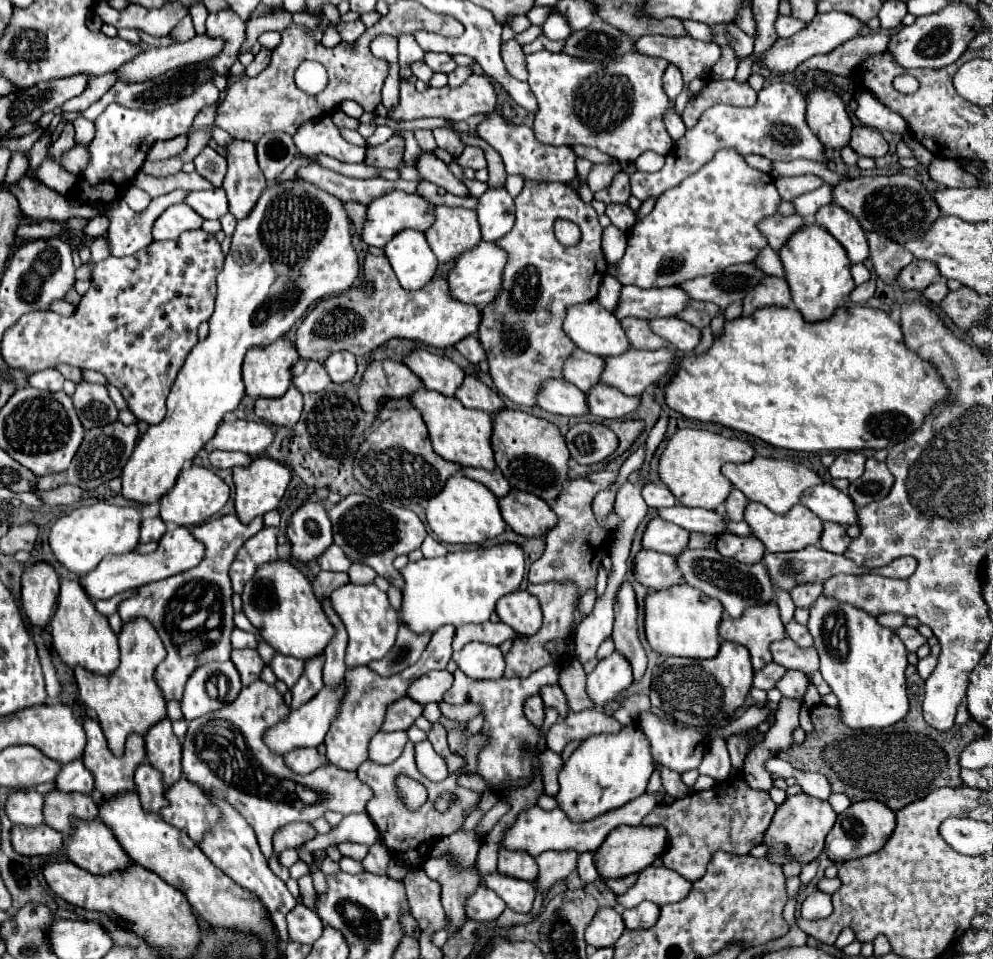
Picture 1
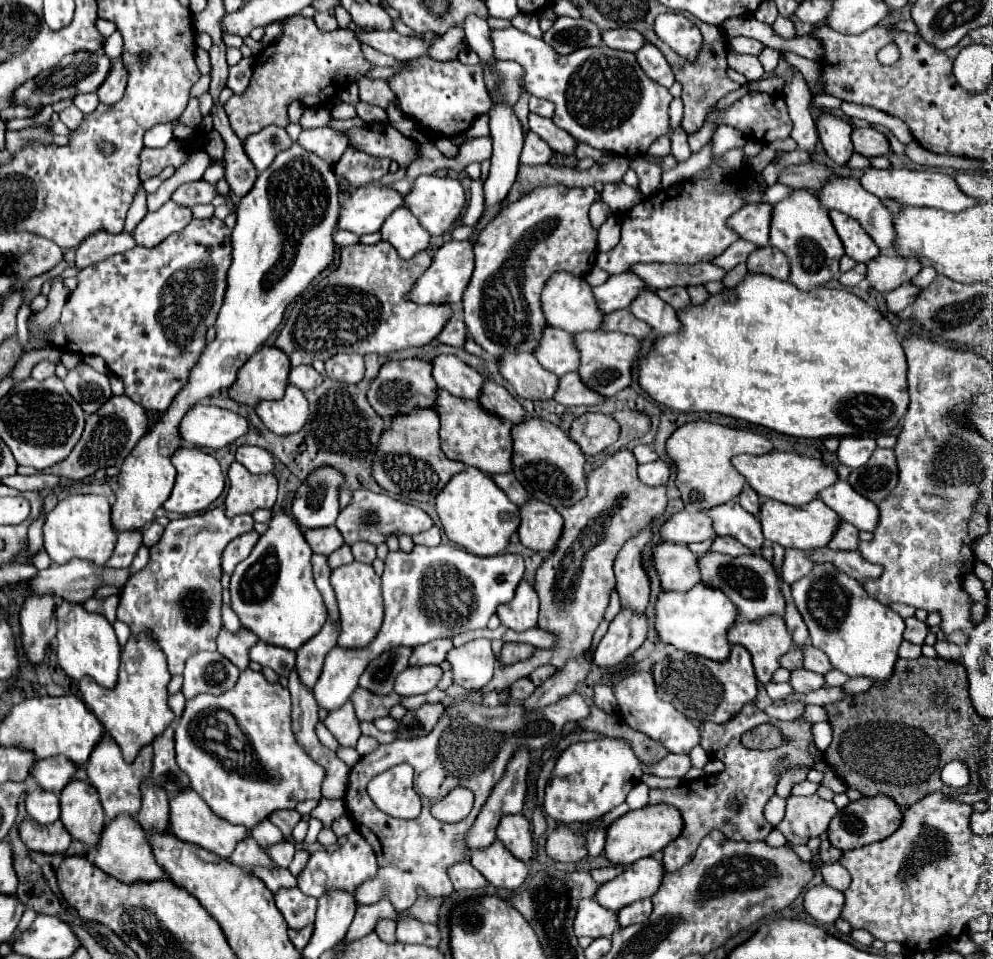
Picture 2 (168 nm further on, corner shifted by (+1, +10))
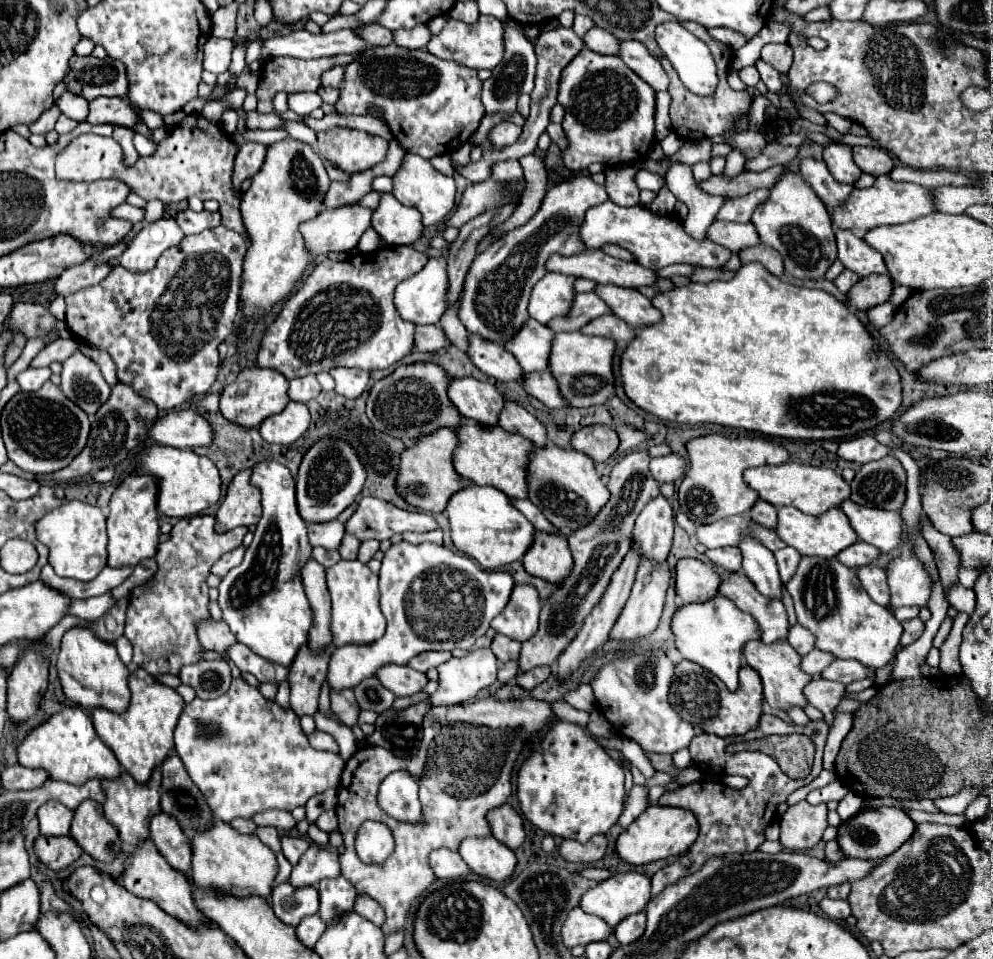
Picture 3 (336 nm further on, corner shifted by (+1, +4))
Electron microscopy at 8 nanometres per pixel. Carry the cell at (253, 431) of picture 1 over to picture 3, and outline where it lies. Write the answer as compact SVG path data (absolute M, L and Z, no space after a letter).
M177 410L157 420L151 426L149 436L159 444L173 448L197 448L213 442L213 426L193 410Z

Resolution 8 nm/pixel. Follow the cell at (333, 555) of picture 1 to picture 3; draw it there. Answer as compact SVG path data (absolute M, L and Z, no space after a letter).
M331 520L323 524L307 524L307 528L309 528L311 546L321 546L325 550L337 550L345 536L345 528L339 520Z

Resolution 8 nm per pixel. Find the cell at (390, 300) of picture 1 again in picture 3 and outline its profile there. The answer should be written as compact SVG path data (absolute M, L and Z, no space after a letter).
M385 246L369 254L357 254L349 260L333 262L325 258L315 266L311 276L301 284L301 288L283 304L279 318L265 332L261 348L257 354L257 366L275 368L287 380L301 378L307 374L317 374L321 370L331 370L337 366L355 366L361 370L389 368L413 352L415 324L401 320L393 304L395 286L427 264L427 256L409 246Z

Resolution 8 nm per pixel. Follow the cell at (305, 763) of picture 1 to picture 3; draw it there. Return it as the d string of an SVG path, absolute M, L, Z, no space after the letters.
M303 646L289 672L289 684L291 684L291 708L299 716L313 716L317 712L319 692L327 676L327 664L329 664L329 652L313 654L307 646Z

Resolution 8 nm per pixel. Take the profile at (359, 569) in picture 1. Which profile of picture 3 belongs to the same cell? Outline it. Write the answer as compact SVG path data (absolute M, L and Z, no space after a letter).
M365 540L365 542L361 542L357 560L363 562L363 564L367 564L367 562L373 558L373 554L375 554L377 550L379 550L379 542L377 542L377 540Z

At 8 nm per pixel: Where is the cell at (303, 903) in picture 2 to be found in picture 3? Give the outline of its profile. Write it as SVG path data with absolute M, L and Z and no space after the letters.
M285 882L273 890L271 906L281 922L297 926L305 916L313 916L319 912L319 894L315 886L293 888Z

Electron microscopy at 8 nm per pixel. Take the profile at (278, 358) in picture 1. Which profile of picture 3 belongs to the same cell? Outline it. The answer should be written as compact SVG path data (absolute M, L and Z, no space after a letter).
M259 366L243 368L237 374L235 382L225 386L225 390L221 392L221 414L233 424L257 428L265 418L283 412L283 408L289 402L287 386L289 386L289 380L283 378L283 374L279 374L273 368L259 368Z

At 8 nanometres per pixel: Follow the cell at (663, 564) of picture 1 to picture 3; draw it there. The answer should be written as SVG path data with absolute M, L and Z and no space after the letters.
M681 558L675 566L675 594L685 602L705 602L717 594L721 578L697 558Z

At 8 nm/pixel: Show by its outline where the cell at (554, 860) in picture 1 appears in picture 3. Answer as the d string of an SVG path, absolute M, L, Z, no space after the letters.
M593 836L589 842L579 844L573 840L561 840L559 844L559 854L567 862L577 862L577 864L591 864L603 858L607 848L607 838L605 836Z

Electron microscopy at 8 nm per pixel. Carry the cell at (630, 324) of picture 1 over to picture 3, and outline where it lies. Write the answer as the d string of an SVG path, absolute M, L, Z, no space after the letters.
M607 314L607 316L599 316L593 322L585 324L581 328L583 334L589 336L605 336L605 338L613 338L615 342L625 342L629 344L635 338L635 328L631 328L625 320L615 318L615 314Z

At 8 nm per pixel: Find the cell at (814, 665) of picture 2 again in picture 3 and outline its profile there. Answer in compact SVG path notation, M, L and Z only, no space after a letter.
M833 660L833 662L821 672L821 678L849 684L849 682L853 682L853 680L861 680L861 678L867 678L867 676L871 676L871 674L873 674L873 670L867 670L867 668L861 666L859 662L853 662L853 660Z

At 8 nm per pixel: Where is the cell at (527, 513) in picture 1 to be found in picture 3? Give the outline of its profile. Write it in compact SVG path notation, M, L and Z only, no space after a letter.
M557 530L557 534L535 532L533 546L525 552L523 566L529 574L539 576L551 584L561 582L573 568L571 550L561 530Z

